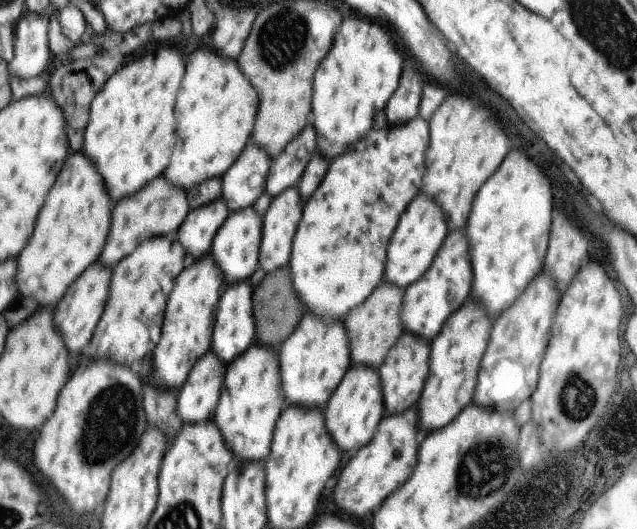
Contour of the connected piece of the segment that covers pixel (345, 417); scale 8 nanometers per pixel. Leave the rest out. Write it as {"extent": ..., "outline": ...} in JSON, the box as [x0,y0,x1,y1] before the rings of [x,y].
{"extent":[323,366,386,458],"outline":[[[352,366],[323,411],[325,426],[345,458],[361,450],[363,446],[369,446],[386,417],[379,370],[369,366]]]}

